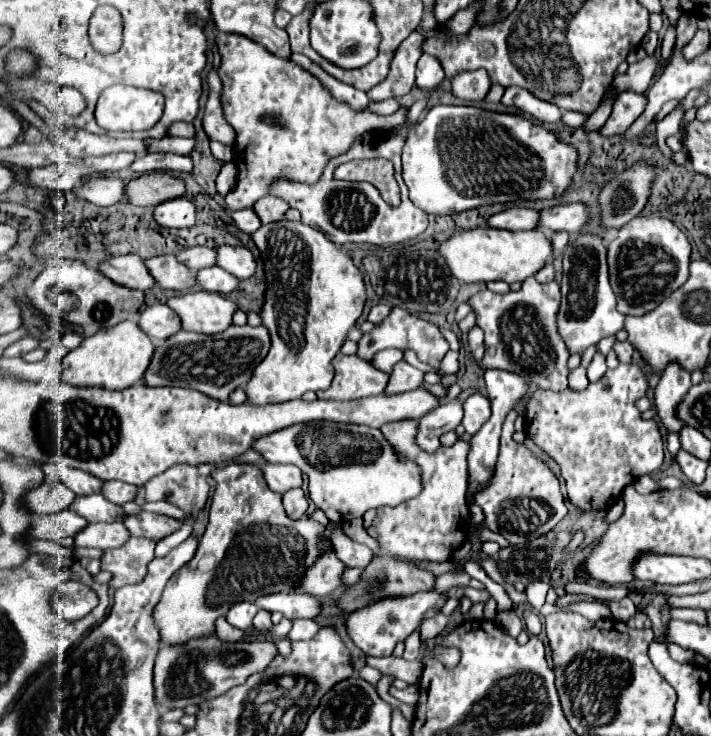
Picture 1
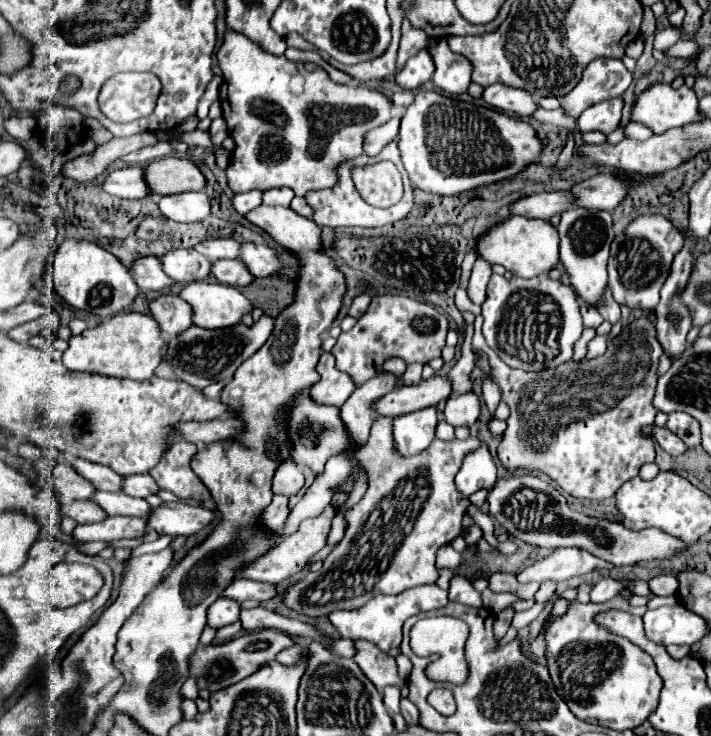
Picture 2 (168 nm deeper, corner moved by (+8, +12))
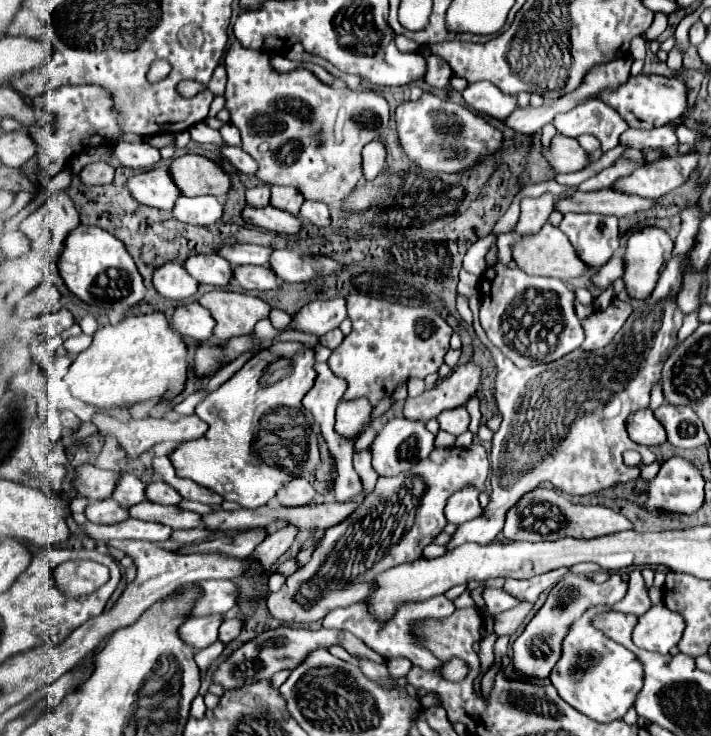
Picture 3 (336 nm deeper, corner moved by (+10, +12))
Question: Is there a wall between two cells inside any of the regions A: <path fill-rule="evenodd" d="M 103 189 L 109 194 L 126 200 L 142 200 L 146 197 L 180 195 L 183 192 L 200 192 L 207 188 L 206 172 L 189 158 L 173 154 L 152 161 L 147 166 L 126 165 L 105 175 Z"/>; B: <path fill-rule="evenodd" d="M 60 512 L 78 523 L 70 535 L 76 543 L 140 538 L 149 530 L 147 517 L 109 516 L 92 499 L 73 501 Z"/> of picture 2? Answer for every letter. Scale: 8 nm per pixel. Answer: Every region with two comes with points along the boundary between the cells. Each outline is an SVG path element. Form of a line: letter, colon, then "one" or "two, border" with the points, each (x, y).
A: two, border (145, 166), (144, 179), (154, 196)
B: two, border (109, 517), (93, 522), (78, 525)

